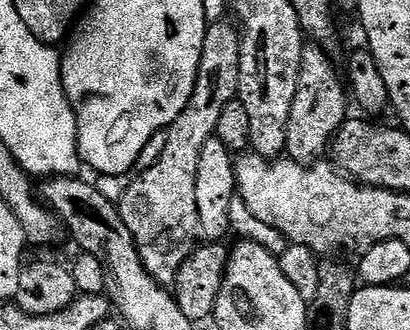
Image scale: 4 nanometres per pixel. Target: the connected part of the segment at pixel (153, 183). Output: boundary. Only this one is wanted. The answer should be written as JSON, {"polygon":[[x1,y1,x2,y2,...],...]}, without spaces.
{"polygon":[[215,22,208,27,205,34,205,42,203,43,203,49,201,50,201,62,199,63,199,69,197,70,197,82,193,86,193,94,189,98,189,102,185,106,185,110,181,110,181,114,177,114,177,118,166,128,167,137,165,138,165,150,161,150,161,158,157,158,157,162,153,162,153,166,142,169,138,174,139,177,128,186,123,192,123,197,118,197,117,207,121,218,125,222,125,226,129,226,129,234,135,236,135,244,139,248,139,257,141,262,145,266,145,270,155,279,155,281,164,286,174,285,177,274,181,270,181,266,186,260,191,257,191,253,195,251,197,247,197,241,195,241,195,235,198,237,201,232,199,223,199,212,196,201,196,181,197,181,197,166,200,165,201,150,205,147,205,142,209,141,211,137,214,137,217,130,217,122,221,118,221,113,224,112,225,106,229,106,229,102,236,100,239,94,239,71,241,70,241,32,238,27,235,28,228,22]]}

